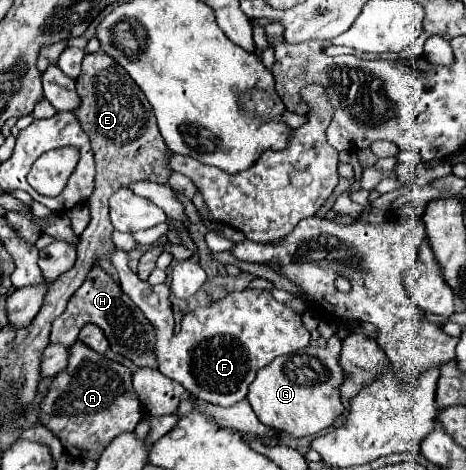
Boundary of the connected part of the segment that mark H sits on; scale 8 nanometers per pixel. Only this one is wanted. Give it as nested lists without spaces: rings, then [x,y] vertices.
[[[92,267],[86,281],[80,289],[70,297],[66,311],[54,321],[50,341],[72,345],[86,323],[94,323],[104,329],[110,349],[128,357],[136,367],[150,367],[158,369],[156,359],[156,331],[154,325],[144,317],[144,313],[134,305],[134,301],[112,281],[112,277],[102,267]]]

